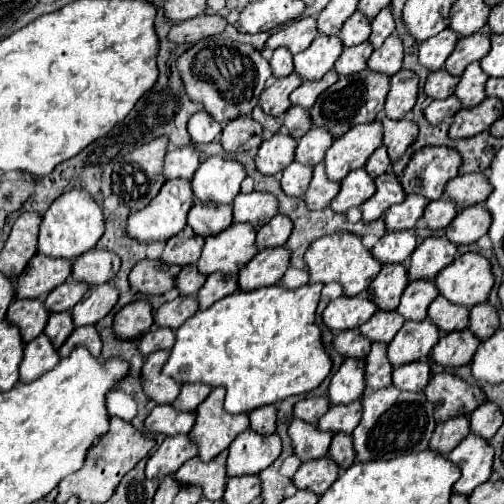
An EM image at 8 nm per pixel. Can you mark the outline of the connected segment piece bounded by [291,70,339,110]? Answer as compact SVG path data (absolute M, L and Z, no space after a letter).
M329 70L321 80L317 82L303 82L299 88L295 88L295 92L291 94L291 104L299 104L305 110L311 110L311 106L315 104L315 100L319 98L319 94L323 90L327 90L331 84L335 84L339 78L339 74L335 70Z

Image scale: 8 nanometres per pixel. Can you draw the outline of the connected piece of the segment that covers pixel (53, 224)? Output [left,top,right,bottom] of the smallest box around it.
[39,190,105,260]

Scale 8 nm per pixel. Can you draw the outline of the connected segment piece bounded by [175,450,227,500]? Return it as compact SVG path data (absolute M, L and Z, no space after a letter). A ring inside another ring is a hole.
M223 450L211 462L201 462L197 456L191 458L177 474L179 484L199 484L203 488L203 496L209 500L221 500L227 484L227 450Z

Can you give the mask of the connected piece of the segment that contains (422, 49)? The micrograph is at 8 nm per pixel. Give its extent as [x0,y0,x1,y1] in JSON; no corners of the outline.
[419,28,459,70]

